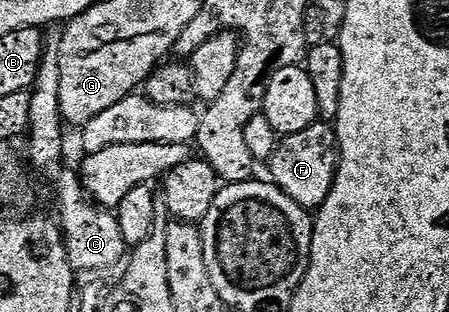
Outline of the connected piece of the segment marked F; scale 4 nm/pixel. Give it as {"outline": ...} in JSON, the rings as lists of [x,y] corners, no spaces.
{"outline":[[[318,120],[307,131],[290,133],[280,138],[277,149],[267,162],[268,176],[295,203],[304,209],[316,211],[331,195],[331,189],[337,178],[337,168],[341,162],[341,144],[337,130],[330,122]]]}

